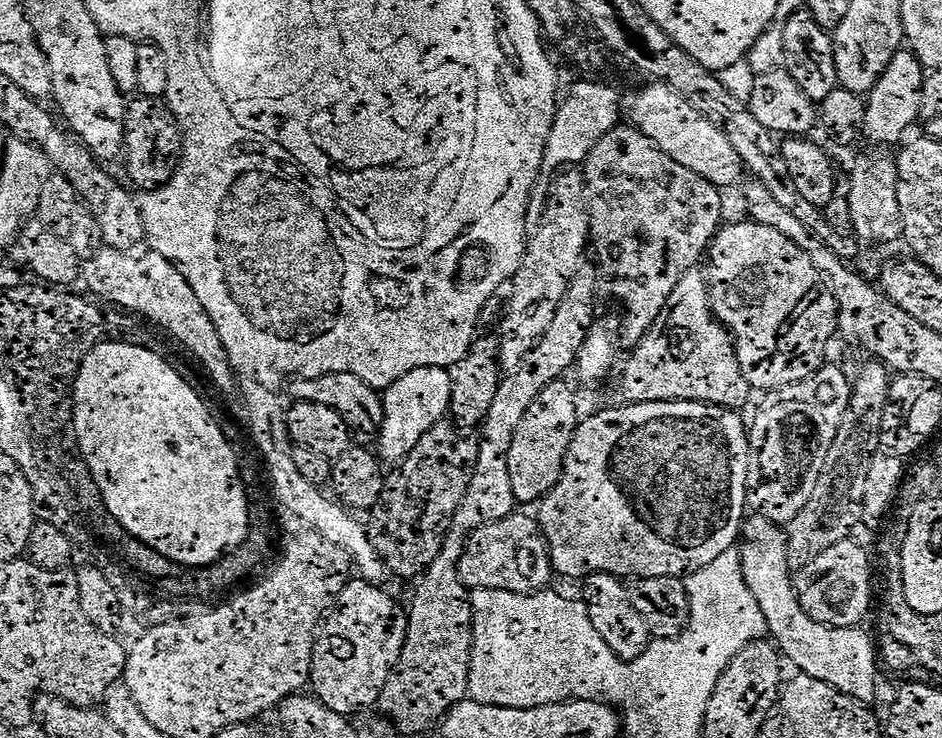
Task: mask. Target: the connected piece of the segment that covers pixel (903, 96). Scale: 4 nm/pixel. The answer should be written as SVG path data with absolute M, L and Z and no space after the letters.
M901 50L893 56L878 82L867 93L864 106L863 139L872 144L901 143L900 135L920 120L920 92L924 88L925 71L917 63L915 56L907 50Z

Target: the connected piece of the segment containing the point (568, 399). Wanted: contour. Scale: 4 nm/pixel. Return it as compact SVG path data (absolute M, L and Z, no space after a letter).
M561 378L550 382L534 402L530 410L522 414L518 430L514 430L514 442L510 442L508 469L510 470L510 490L514 490L517 505L535 505L551 492L560 481L564 469L564 459L570 450L572 436L576 433L576 392Z

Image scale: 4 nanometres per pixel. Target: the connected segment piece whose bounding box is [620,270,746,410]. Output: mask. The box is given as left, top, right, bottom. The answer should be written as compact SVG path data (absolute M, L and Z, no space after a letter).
M693 270L680 279L654 326L631 349L632 357L625 362L620 376L620 392L627 403L694 400L729 410L737 407L740 391L745 391L746 385L736 365L734 342L713 316L705 281L698 273Z

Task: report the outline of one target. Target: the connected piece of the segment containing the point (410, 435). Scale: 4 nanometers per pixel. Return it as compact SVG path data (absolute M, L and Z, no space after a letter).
M419 367L385 389L381 399L380 431L376 435L376 454L381 463L399 465L421 441L422 435L445 419L451 389L451 373L440 367Z

